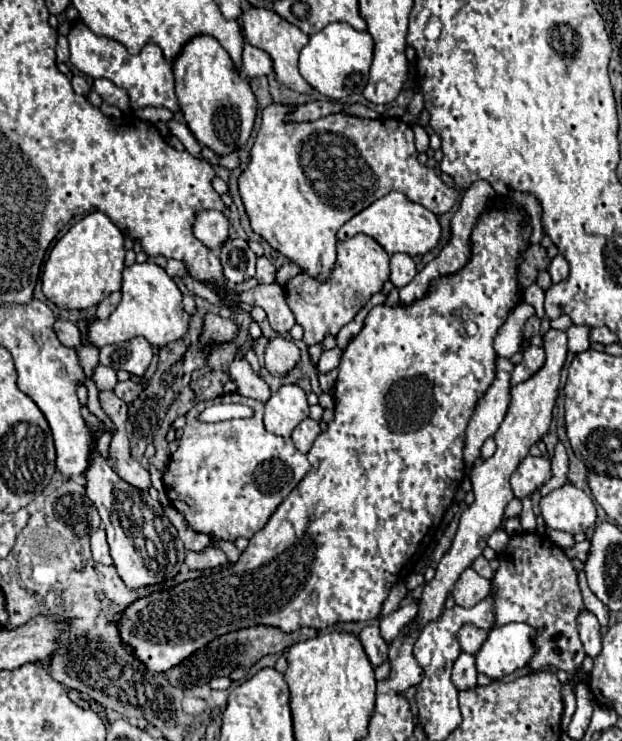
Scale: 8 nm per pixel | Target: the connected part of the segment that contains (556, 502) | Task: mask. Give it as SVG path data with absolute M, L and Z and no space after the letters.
M566 483L548 497L542 497L540 509L550 529L566 531L570 535L586 531L596 523L596 507L592 497L572 483Z

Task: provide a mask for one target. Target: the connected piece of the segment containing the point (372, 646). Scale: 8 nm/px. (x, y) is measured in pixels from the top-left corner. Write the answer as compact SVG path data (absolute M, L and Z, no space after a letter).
M374 625L364 627L358 637L360 637L362 645L364 645L364 651L366 651L370 663L374 667L380 667L388 659L388 643L382 639L380 629L374 627Z

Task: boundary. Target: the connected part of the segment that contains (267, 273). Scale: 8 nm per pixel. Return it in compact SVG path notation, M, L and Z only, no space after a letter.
M264 255L258 257L258 263L256 263L256 279L258 283L274 283L276 279L276 269Z

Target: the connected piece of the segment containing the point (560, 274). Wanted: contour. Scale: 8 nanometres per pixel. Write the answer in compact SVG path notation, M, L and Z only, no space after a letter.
M556 255L548 267L552 282L561 282L568 277L568 263L562 255Z

